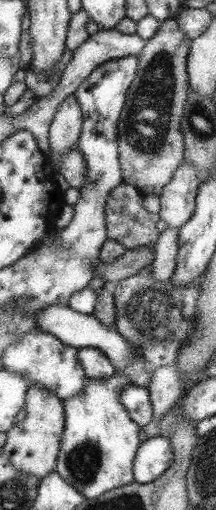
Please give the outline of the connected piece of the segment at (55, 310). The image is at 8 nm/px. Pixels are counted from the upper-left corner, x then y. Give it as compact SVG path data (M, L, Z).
M57 303L39 311L37 319L39 320L40 330L50 332L70 347L78 349L91 347L101 351L108 358L114 369L128 375L129 380L135 386L145 387L148 383L148 378L153 368L145 360L137 359L131 353L132 346L115 330L114 325L102 325L93 315L82 315L72 311L68 306L62 307Z

